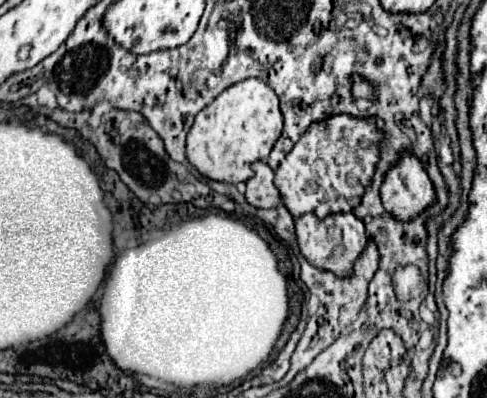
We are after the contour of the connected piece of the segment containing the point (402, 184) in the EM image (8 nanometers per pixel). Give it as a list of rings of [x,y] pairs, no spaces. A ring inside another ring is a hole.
[[[401,152],[395,166],[385,172],[381,200],[383,208],[401,220],[415,218],[435,202],[433,182],[413,152]]]

